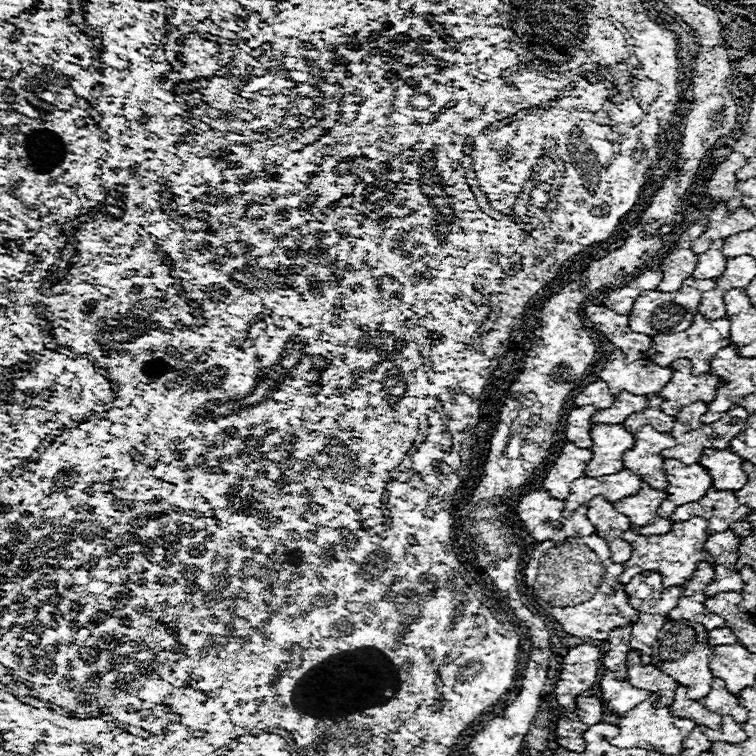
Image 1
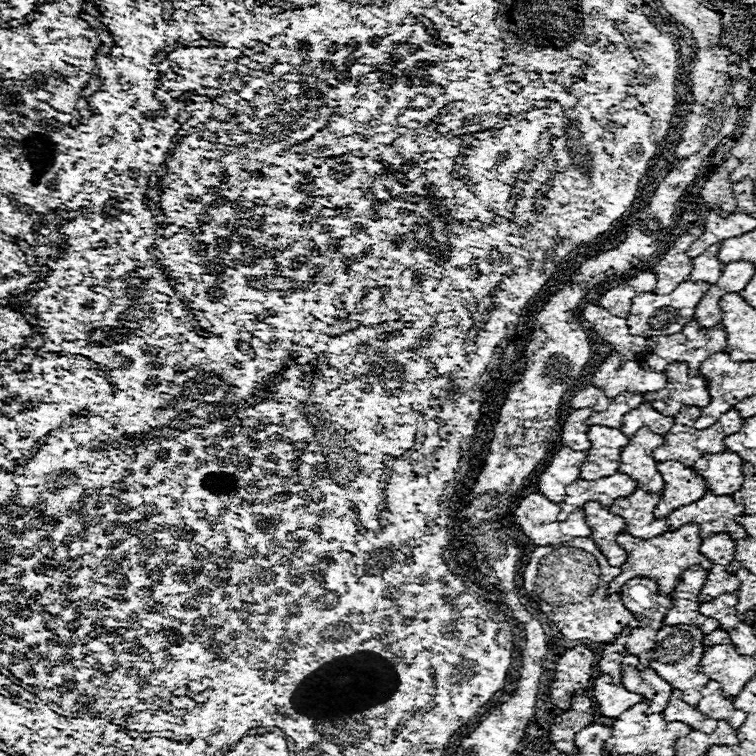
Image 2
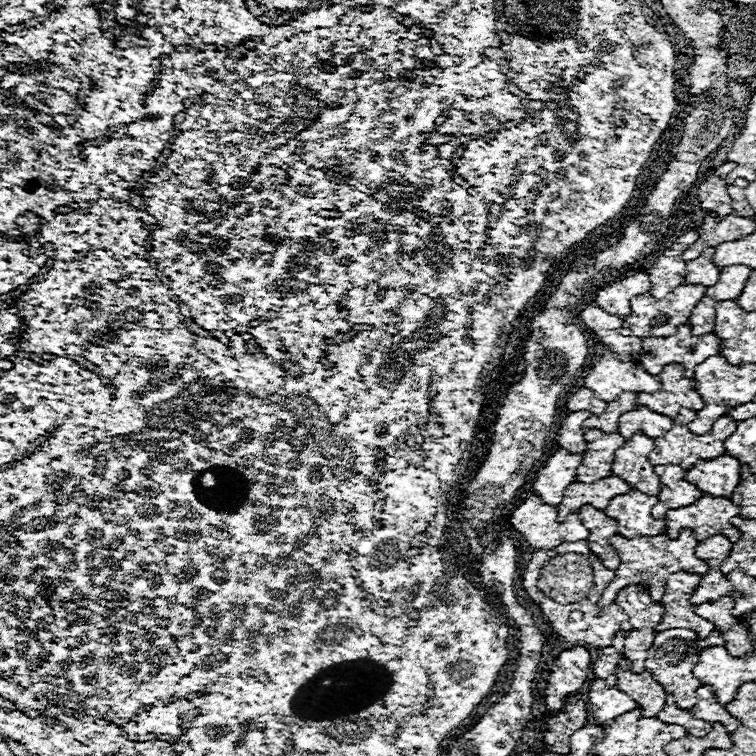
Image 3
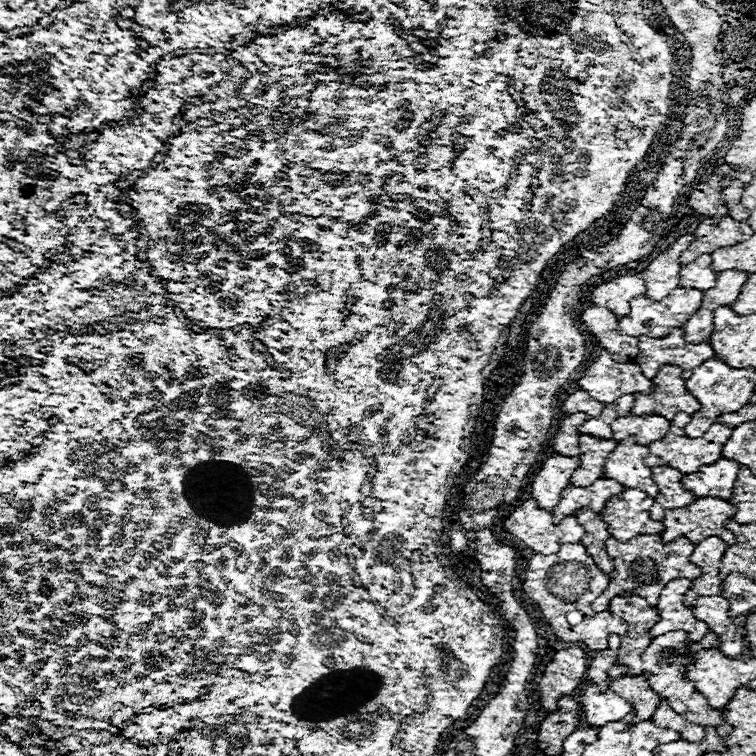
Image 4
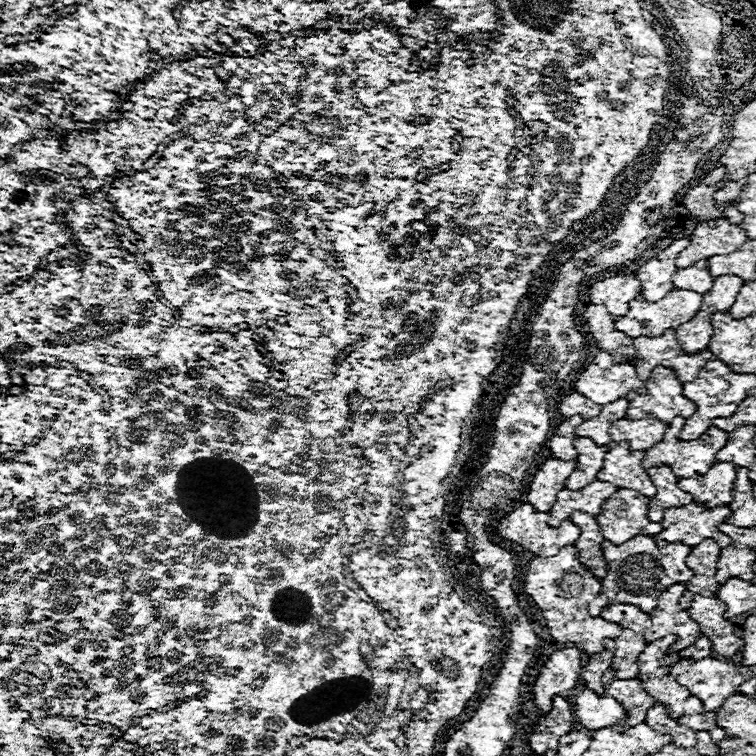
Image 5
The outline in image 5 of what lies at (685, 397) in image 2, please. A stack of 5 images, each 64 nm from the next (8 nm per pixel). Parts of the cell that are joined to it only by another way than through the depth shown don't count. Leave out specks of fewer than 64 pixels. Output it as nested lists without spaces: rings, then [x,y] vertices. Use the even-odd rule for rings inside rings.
[[[656,366],[646,380],[646,394],[628,394],[626,416],[634,420],[658,418],[670,424],[676,416],[690,418],[696,406],[682,396],[682,384],[676,380],[674,372],[664,366]]]

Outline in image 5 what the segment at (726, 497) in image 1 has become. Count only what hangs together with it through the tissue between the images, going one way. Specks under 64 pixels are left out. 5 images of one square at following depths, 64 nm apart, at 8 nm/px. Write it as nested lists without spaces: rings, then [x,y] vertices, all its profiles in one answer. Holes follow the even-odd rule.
[[[696,502],[680,506],[680,510],[666,510],[662,522],[664,530],[656,534],[654,542],[660,548],[672,542],[684,542],[686,546],[696,546],[704,538],[716,538],[718,546],[726,548],[732,540],[718,530],[718,526],[724,522],[726,516],[730,516],[728,506],[716,506],[704,510]]]

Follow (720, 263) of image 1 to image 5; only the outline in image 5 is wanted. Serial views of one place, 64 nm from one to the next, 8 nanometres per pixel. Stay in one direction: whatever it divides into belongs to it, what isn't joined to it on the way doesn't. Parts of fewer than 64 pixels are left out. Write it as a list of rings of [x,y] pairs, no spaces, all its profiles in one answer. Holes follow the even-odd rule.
[[[700,260],[690,268],[678,270],[672,276],[674,288],[692,290],[692,292],[698,292],[698,294],[706,294],[712,288],[712,282],[714,282],[714,278],[708,274],[708,262],[706,260]]]

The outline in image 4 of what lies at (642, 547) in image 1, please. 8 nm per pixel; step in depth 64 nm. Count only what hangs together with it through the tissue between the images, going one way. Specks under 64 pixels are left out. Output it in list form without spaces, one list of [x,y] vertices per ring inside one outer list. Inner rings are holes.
[[[608,538],[604,546],[608,550],[608,556],[614,560],[614,572],[610,574],[608,588],[592,602],[594,612],[602,612],[614,596],[628,594],[628,592],[634,596],[642,596],[644,600],[648,600],[650,606],[656,606],[662,588],[670,580],[676,580],[676,578],[694,580],[702,574],[698,566],[688,562],[688,556],[694,550],[694,544],[688,542],[688,538],[678,538],[668,544],[662,544],[660,538],[632,538],[628,542],[616,542],[614,538]]]

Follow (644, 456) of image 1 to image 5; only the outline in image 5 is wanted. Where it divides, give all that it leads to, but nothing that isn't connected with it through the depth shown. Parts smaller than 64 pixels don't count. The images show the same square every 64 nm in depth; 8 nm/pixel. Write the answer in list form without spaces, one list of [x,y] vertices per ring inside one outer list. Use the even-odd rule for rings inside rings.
[[[614,444],[604,456],[604,466],[596,480],[614,484],[616,488],[628,488],[652,498],[656,494],[654,484],[650,482],[646,470],[640,466],[644,452],[630,452],[628,444]]]

